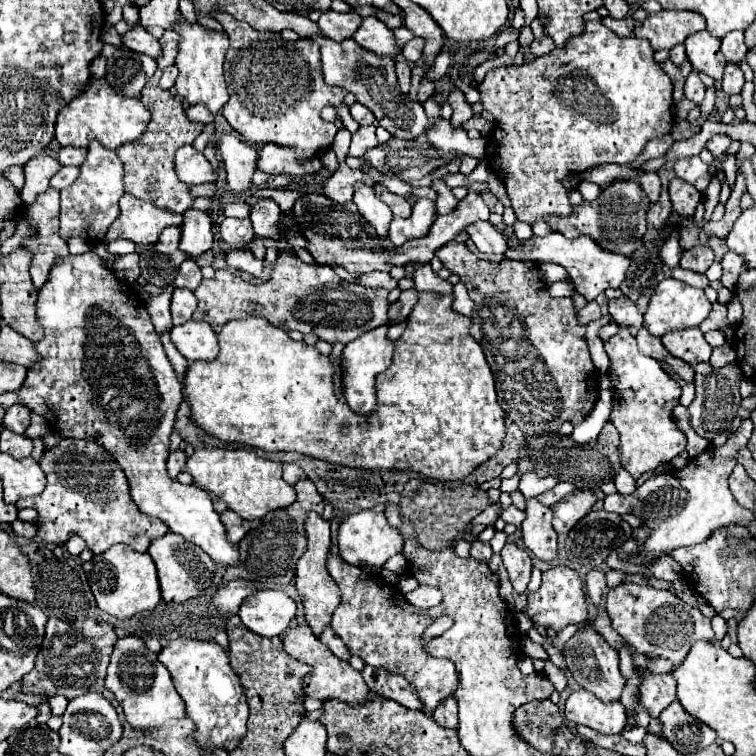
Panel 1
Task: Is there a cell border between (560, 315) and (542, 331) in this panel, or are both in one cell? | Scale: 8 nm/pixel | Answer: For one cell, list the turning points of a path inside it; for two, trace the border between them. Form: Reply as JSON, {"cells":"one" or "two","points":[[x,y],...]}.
{"cells":"one","points":[[549,322]]}

